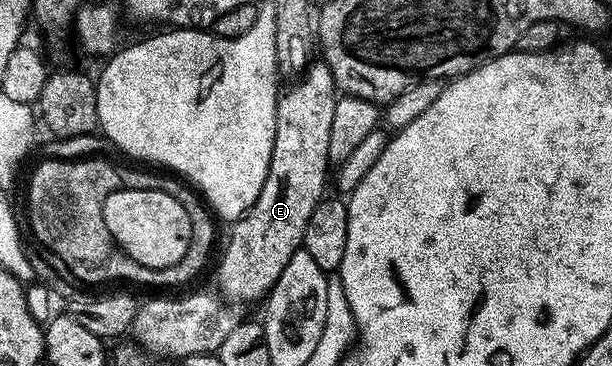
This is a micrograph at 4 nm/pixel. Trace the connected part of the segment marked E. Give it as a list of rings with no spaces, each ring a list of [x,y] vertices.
[[[324,63],[310,64],[294,81],[297,82],[277,98],[277,130],[263,191],[232,226],[233,234],[217,269],[220,292],[233,303],[268,298],[279,275],[283,275],[283,267],[287,267],[287,259],[302,248],[311,211],[323,200],[321,192],[331,168],[327,139],[331,139],[331,119],[339,90]]]

